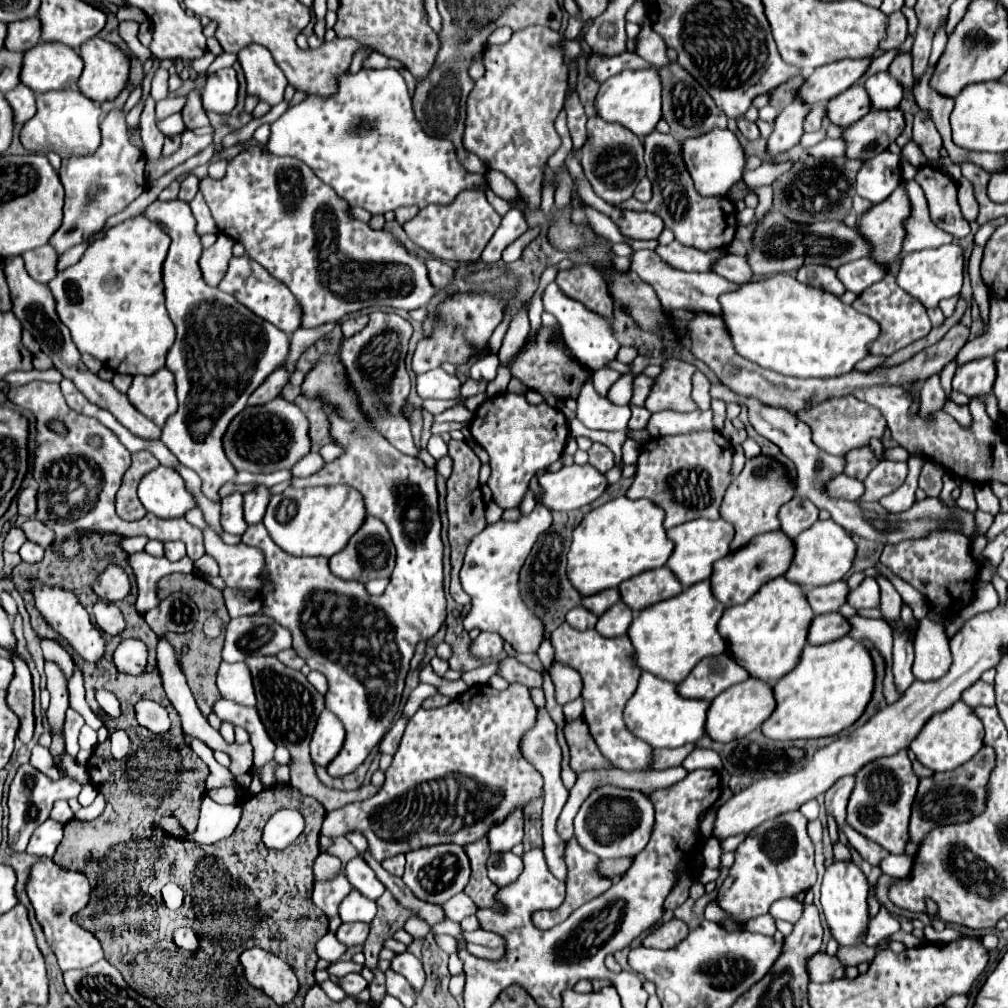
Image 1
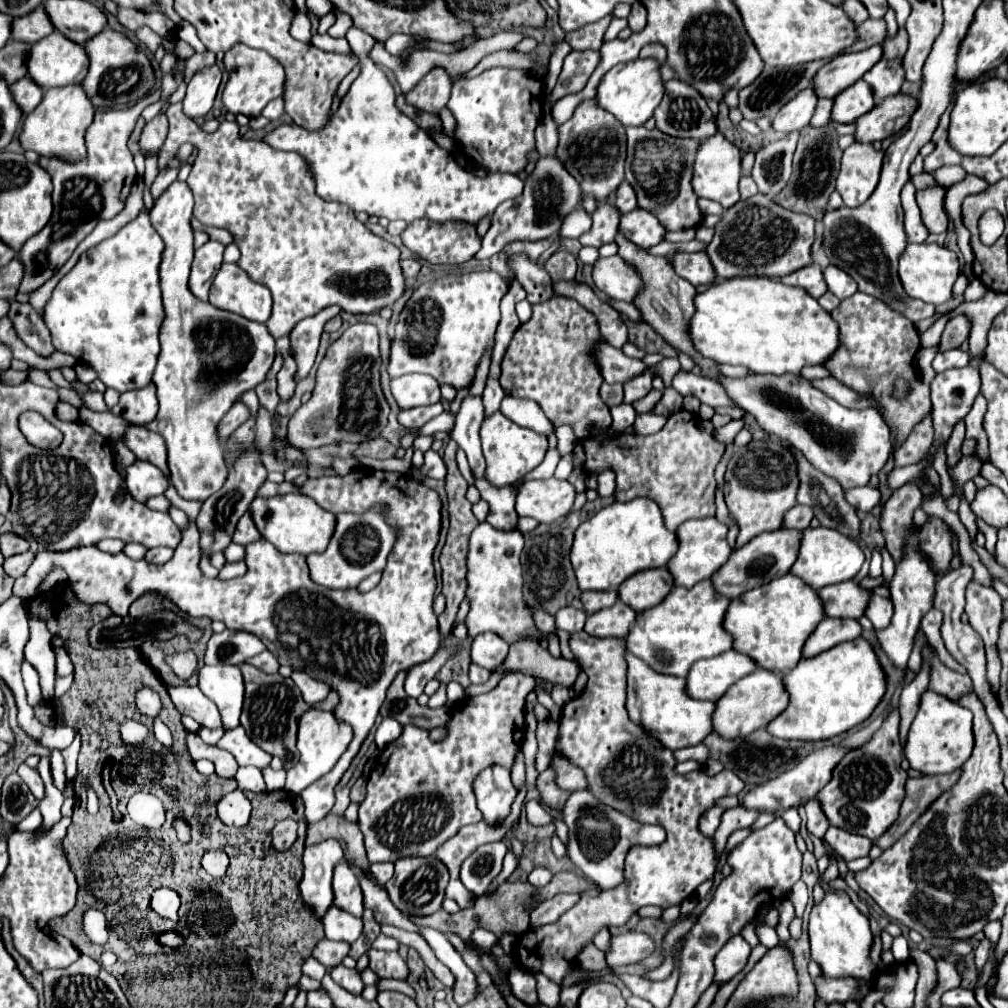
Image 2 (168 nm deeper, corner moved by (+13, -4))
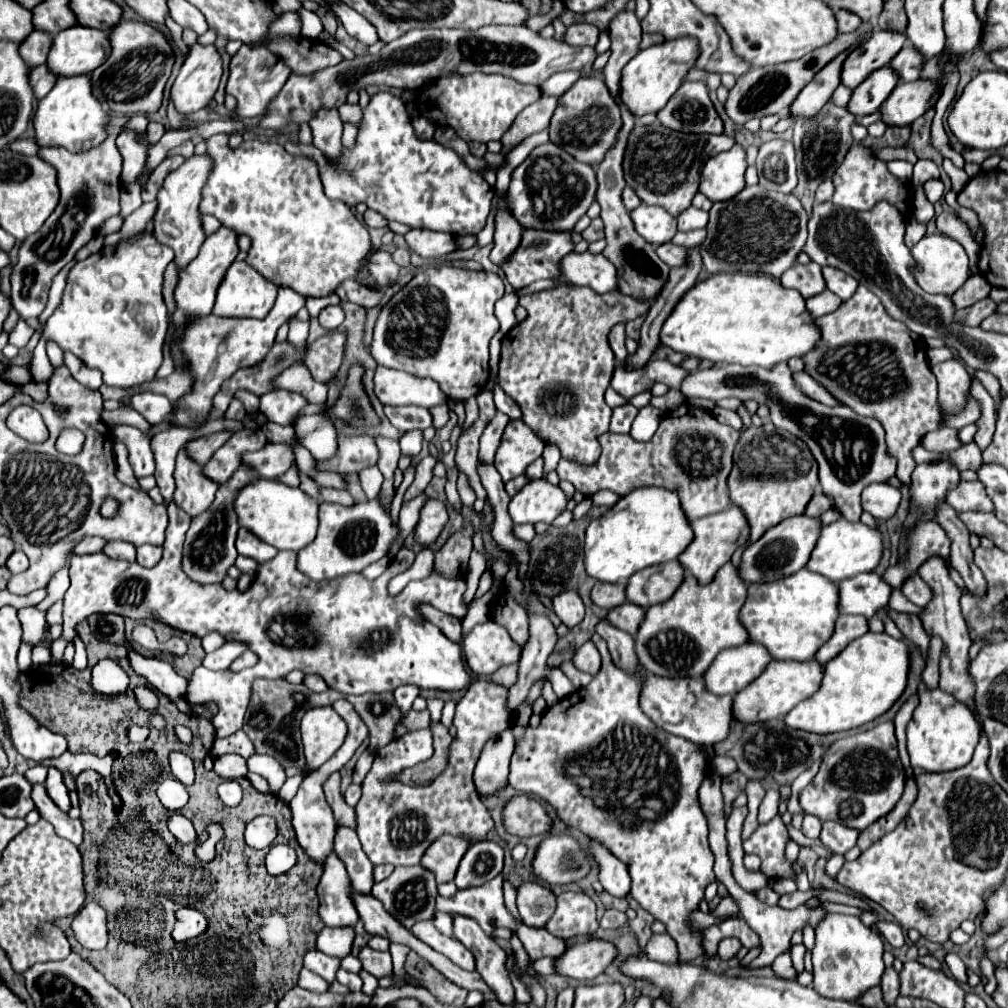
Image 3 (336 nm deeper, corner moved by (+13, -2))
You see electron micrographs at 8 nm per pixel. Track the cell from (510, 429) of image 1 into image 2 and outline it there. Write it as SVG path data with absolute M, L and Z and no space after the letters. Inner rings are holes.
M495 411L495 413L491 413L489 417L483 419L479 437L481 437L483 455L485 455L485 461L487 461L485 479L493 487L507 487L513 481L519 481L529 471L533 471L537 465L541 465L541 461L547 453L547 437L543 433L537 433L529 427L521 427L521 425L513 423L501 411Z

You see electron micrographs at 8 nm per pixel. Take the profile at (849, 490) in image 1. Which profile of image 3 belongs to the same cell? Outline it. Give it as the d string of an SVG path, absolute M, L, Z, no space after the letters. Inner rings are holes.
M871 483L863 491L863 509L875 519L891 519L901 503L901 491L889 483Z

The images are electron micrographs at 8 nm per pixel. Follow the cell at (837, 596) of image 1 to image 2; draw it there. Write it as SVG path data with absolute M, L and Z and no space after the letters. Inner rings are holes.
M855 581L827 585L817 591L817 595L823 601L825 617L839 617L839 619L861 617L865 611L865 605L869 601L869 593L871 591L861 589Z

